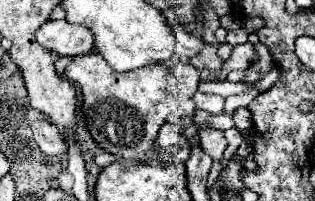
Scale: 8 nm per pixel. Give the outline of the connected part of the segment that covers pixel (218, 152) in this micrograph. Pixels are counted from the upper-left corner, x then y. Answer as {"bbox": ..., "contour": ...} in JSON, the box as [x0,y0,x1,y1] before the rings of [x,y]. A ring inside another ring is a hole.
{"bbox":[199,129,226,160],"contour":[[[203,129],[199,131],[200,146],[212,156],[212,160],[222,160],[226,150],[226,138],[220,130]],[[210,132],[210,133],[209,133]]]}

